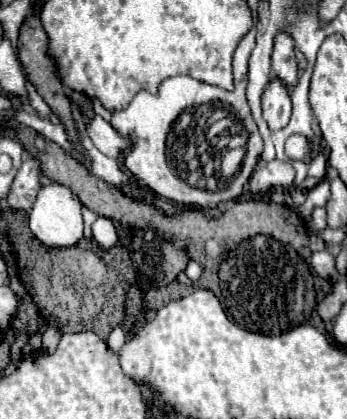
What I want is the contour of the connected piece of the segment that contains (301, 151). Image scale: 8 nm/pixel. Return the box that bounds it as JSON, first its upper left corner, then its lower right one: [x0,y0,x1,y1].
[286,135,310,163]

